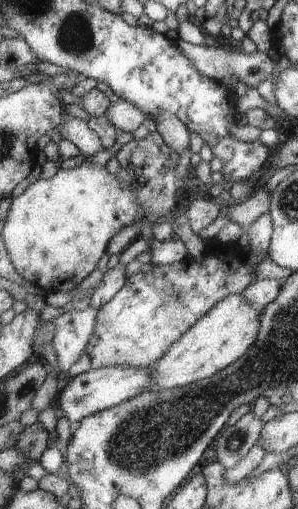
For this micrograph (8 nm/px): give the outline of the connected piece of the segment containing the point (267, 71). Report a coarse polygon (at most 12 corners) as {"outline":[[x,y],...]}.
{"outline":[[195,45],[179,49],[204,76],[238,79],[258,88],[272,80],[276,60],[268,51],[243,54]]}

